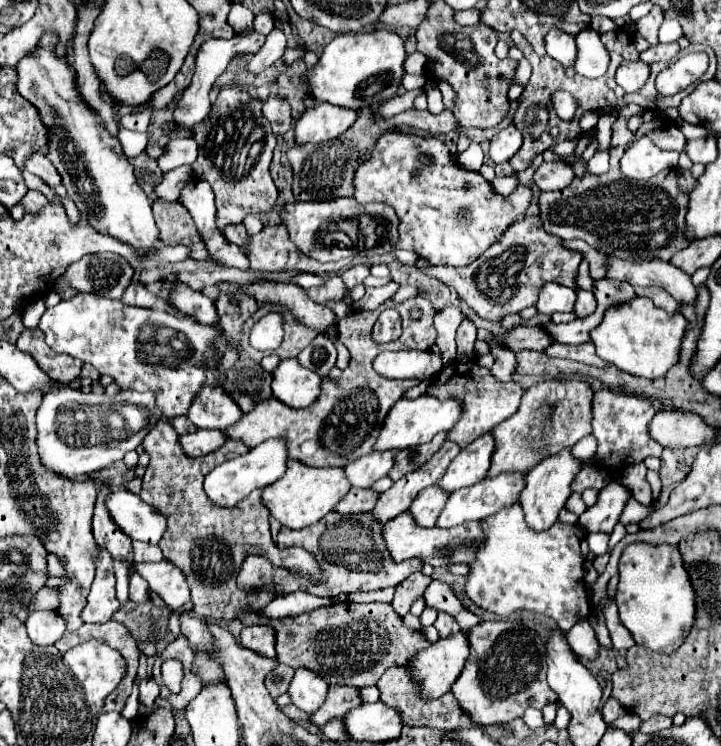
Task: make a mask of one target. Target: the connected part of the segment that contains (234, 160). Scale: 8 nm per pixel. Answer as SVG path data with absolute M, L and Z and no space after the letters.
M239 88L223 90L211 114L191 128L199 144L199 158L193 162L195 178L211 184L217 204L217 228L239 224L251 212L269 212L277 202L277 188L269 174L275 148L275 134L261 114L261 100Z

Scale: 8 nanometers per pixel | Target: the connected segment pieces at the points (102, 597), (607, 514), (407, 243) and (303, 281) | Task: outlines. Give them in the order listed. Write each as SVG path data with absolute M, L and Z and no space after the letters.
M97 548L95 560L95 580L91 584L91 592L87 596L87 604L81 612L83 622L107 622L113 612L119 608L119 600L115 596L115 576L111 554L107 550Z
M611 482L601 492L593 506L589 506L579 516L579 526L583 532L607 532L611 534L613 526L617 524L623 506L629 500L629 492L623 484Z
M403 132L385 134L377 142L375 150L367 154L363 166L359 166L359 170L355 172L353 184L357 202L387 202L395 208L399 216L397 248L415 252L431 266L467 266L475 262L475 258L479 258L489 246L499 242L499 238L515 222L515 218L529 208L533 196L529 186L517 186L509 196L501 196L495 192L493 184L479 172L465 170L459 162L455 162L449 148L439 138L419 138Z
M299 274L299 276L293 278L293 282L299 284L299 286L303 286L305 290L309 290L313 286L317 288L317 286L323 286L325 284L325 280L321 276L317 276L317 274Z

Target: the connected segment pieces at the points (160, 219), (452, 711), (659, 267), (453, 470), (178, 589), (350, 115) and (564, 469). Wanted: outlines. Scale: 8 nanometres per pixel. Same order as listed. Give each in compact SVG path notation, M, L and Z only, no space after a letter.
M153 202L153 216L157 222L157 228L161 232L161 240L165 244L185 244L191 250L191 258L195 260L211 260L197 228L187 212L187 208L179 202Z
M391 666L383 678L377 682L377 688L381 690L381 700L387 706L397 706L403 714L403 722L409 726L429 726L429 728L443 728L443 730L469 730L469 728L477 728L479 724L475 724L467 714L463 714L457 698L447 692L441 698L429 698L425 700L421 696L421 686L415 682L415 678L411 676L411 670L407 670L407 666Z
M607 256L609 278L617 278L637 286L661 286L665 288L681 306L689 306L697 300L697 288L691 282L691 276L673 266L671 262L659 260L621 260Z
M485 432L481 438L473 440L469 446L465 446L451 466L447 468L445 476L439 480L439 486L443 490L455 492L465 486L473 486L481 482L491 466L491 458L495 452L495 438L493 432Z
M139 562L135 564L135 572L149 582L149 588L155 590L171 610L179 610L189 600L191 590L187 578L173 562Z
M319 102L315 108L303 112L295 124L297 142L325 142L343 134L357 120L357 110Z
M561 450L555 456L549 456L541 460L529 474L527 474L527 484L521 494L521 508L525 512L525 522L533 530L547 530L557 522L559 512L565 508L567 498L571 496L571 482L575 474L581 470L581 464L571 456L571 450Z

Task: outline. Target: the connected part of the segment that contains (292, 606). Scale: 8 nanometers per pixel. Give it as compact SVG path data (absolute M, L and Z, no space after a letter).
M291 592L285 594L281 598L275 598L273 602L269 602L263 608L263 614L267 614L269 618L279 618L279 616L297 616L301 612L309 612L321 606L331 604L331 598L319 598L313 596L309 592Z

